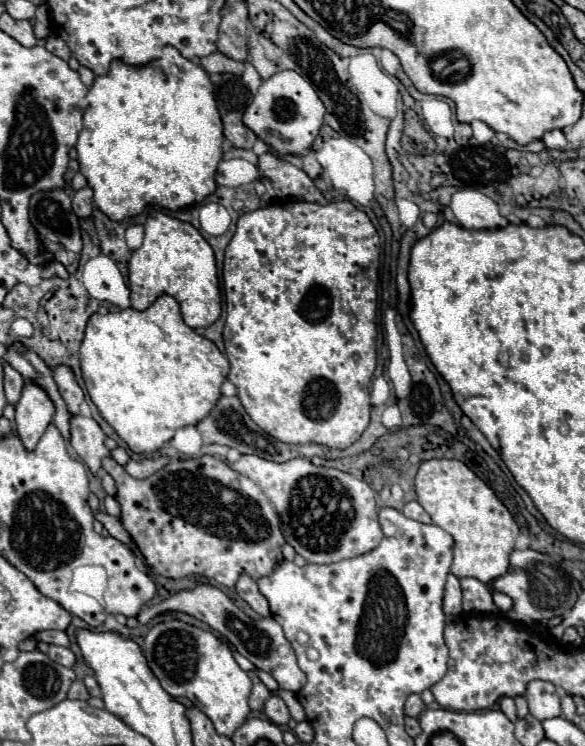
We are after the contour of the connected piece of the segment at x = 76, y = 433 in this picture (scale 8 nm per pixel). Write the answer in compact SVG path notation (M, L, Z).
M71 418L71 446L77 456L89 466L89 470L93 474L99 474L101 460L109 456L109 450L105 448L105 432L93 418Z

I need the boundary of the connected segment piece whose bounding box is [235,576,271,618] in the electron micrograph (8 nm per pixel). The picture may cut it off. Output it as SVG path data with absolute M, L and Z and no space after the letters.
M239 576L237 584L235 584L235 592L259 614L259 616L271 616L269 614L269 602L265 600L265 596L259 592L257 582L249 576Z

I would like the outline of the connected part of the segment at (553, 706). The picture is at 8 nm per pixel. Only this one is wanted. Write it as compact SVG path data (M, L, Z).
M533 680L527 684L525 698L529 702L529 712L537 720L547 720L561 716L561 704L559 704L559 694L551 682L543 680Z

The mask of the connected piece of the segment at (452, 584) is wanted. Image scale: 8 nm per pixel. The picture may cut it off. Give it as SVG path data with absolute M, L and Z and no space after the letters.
M449 574L447 584L445 584L443 610L445 610L445 614L461 614L463 612L461 604L463 604L463 596L461 596L461 588L459 588L459 578Z

